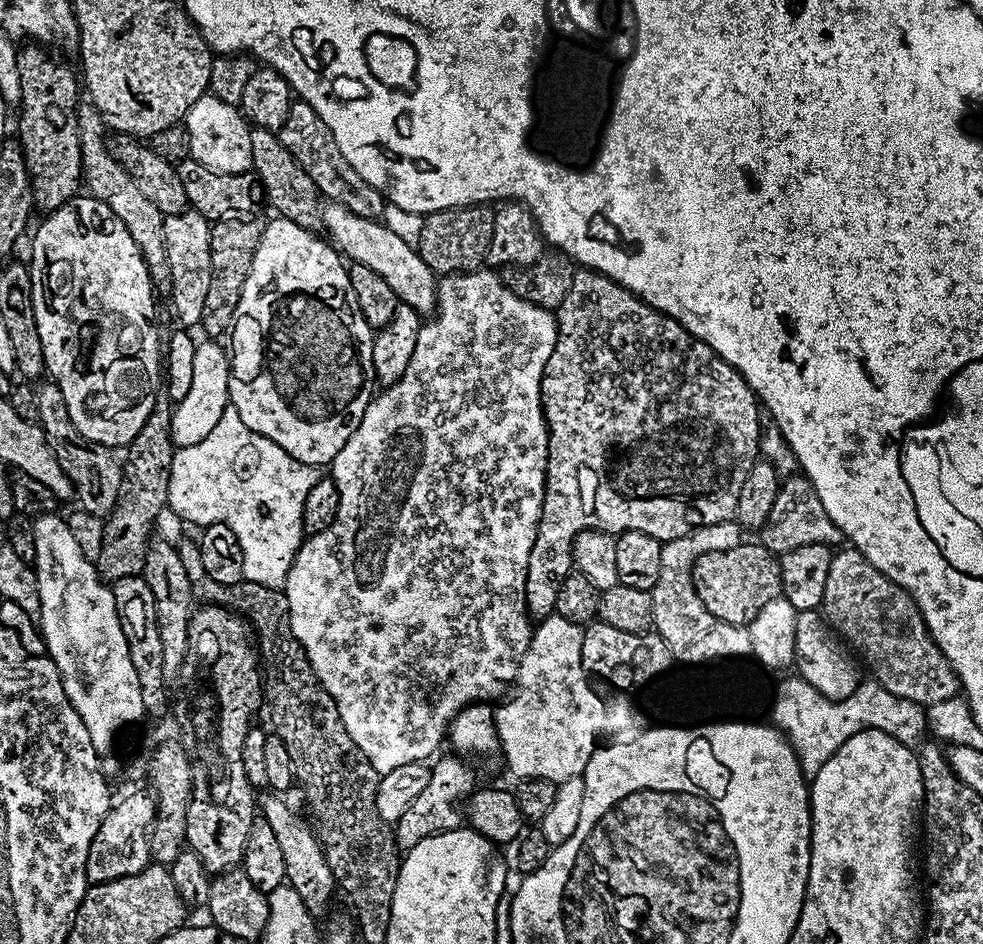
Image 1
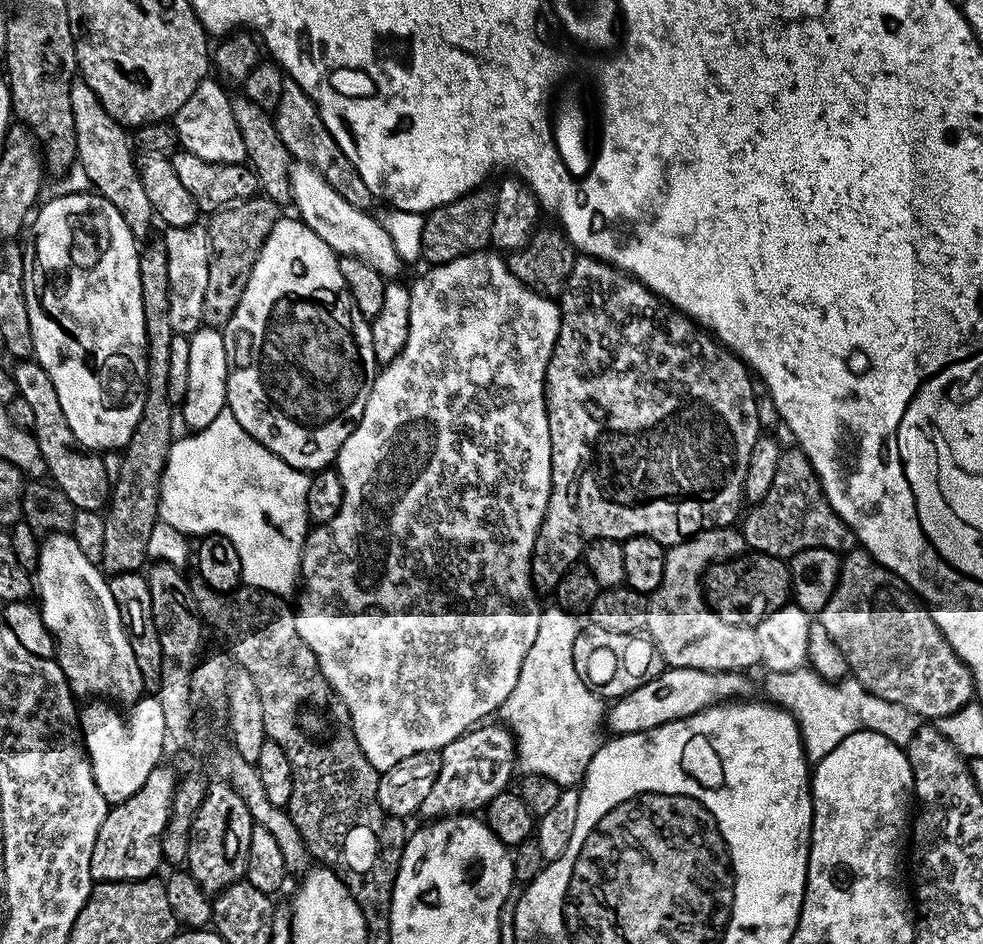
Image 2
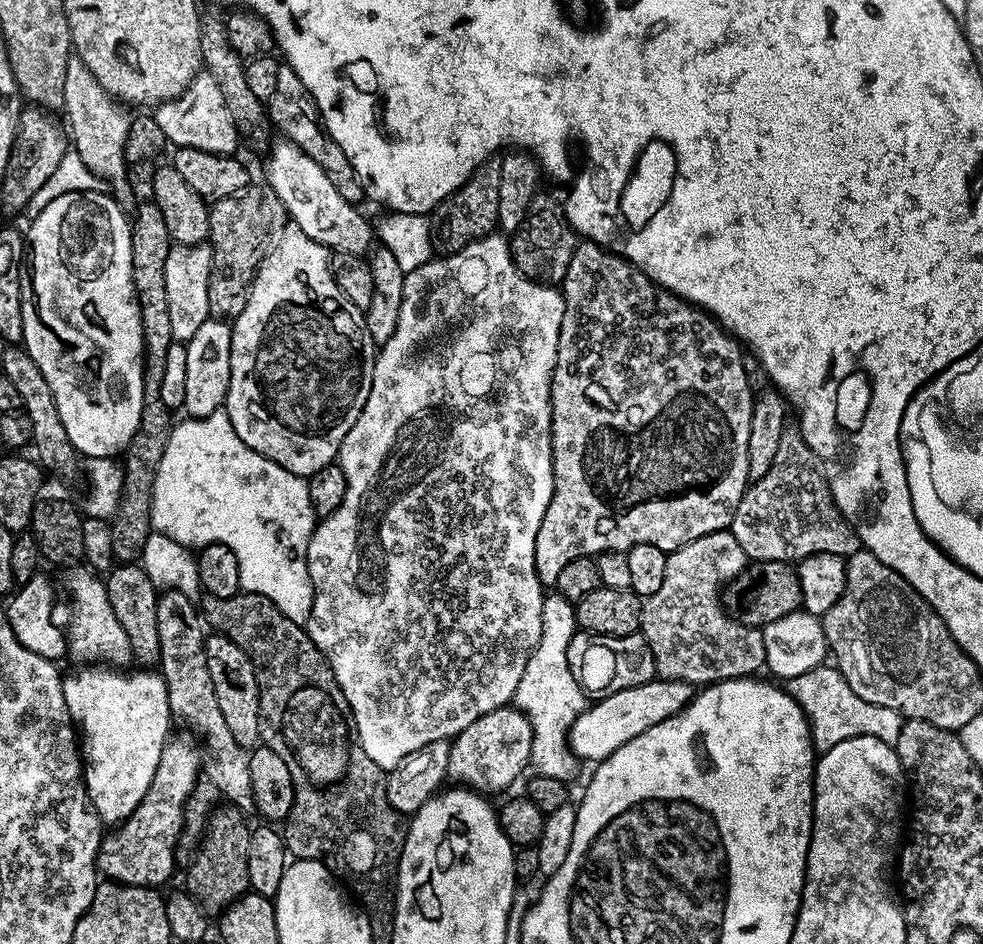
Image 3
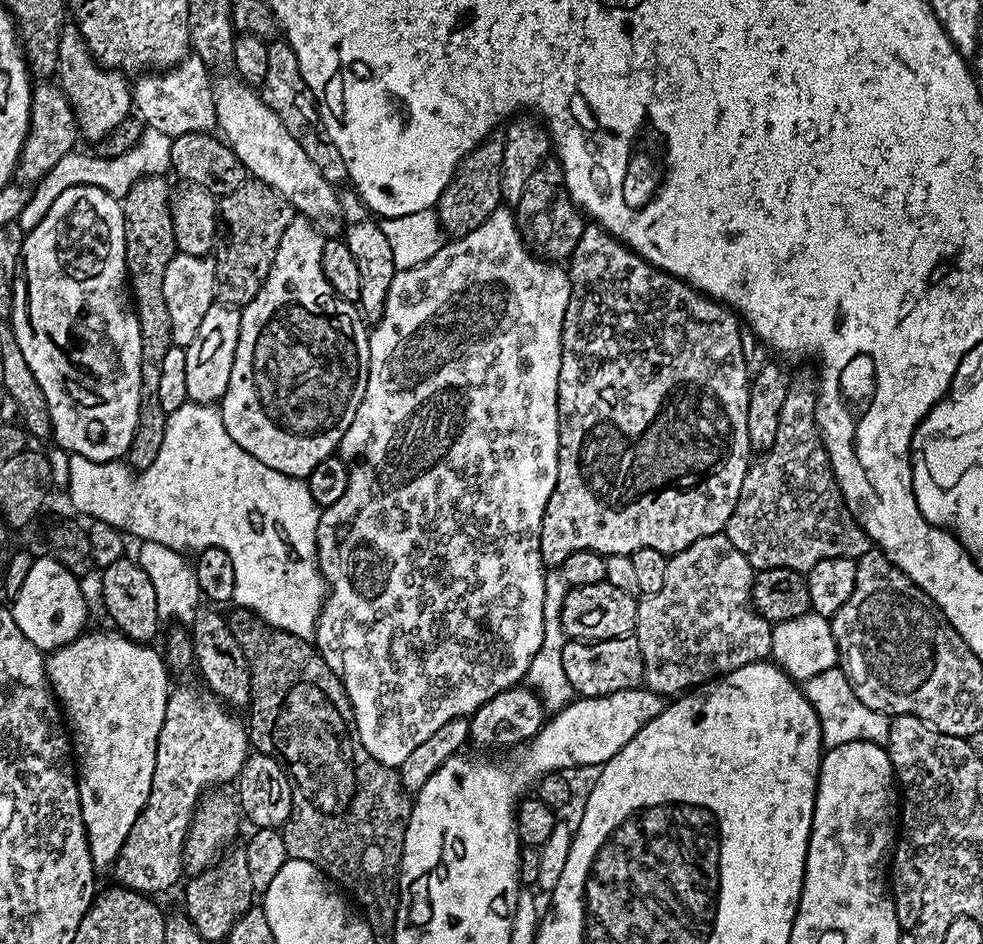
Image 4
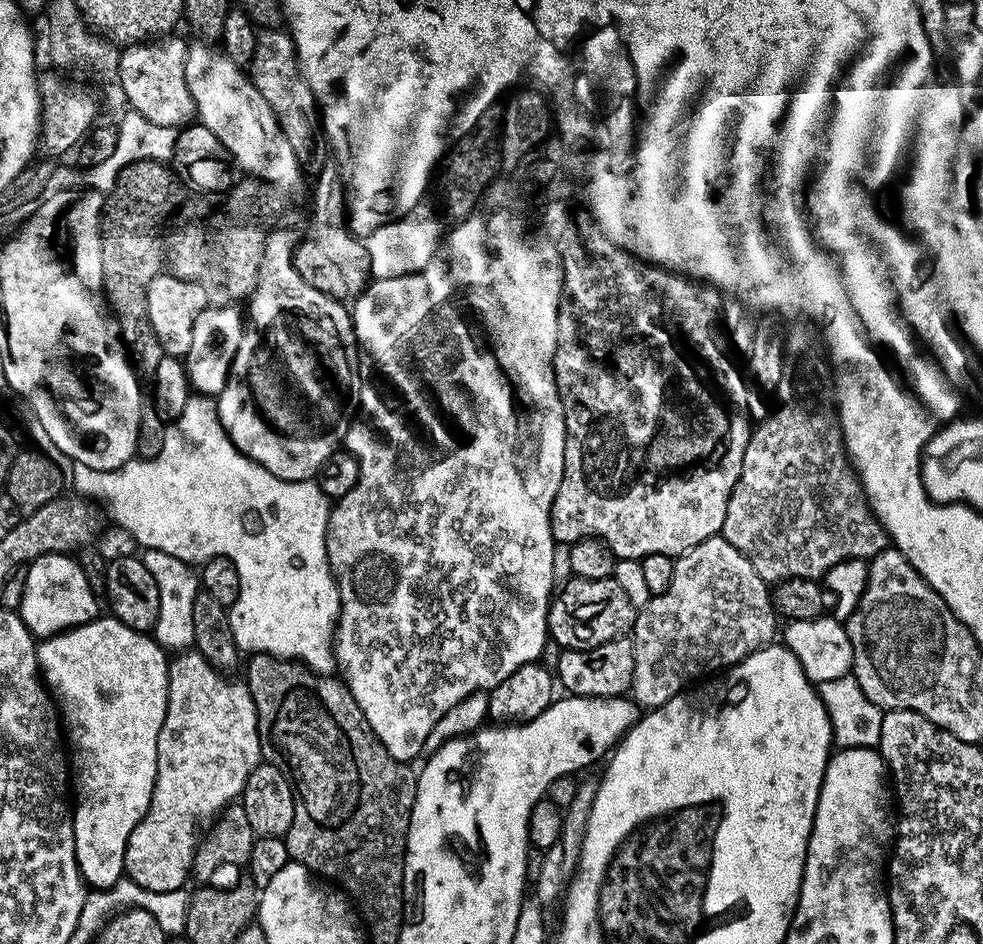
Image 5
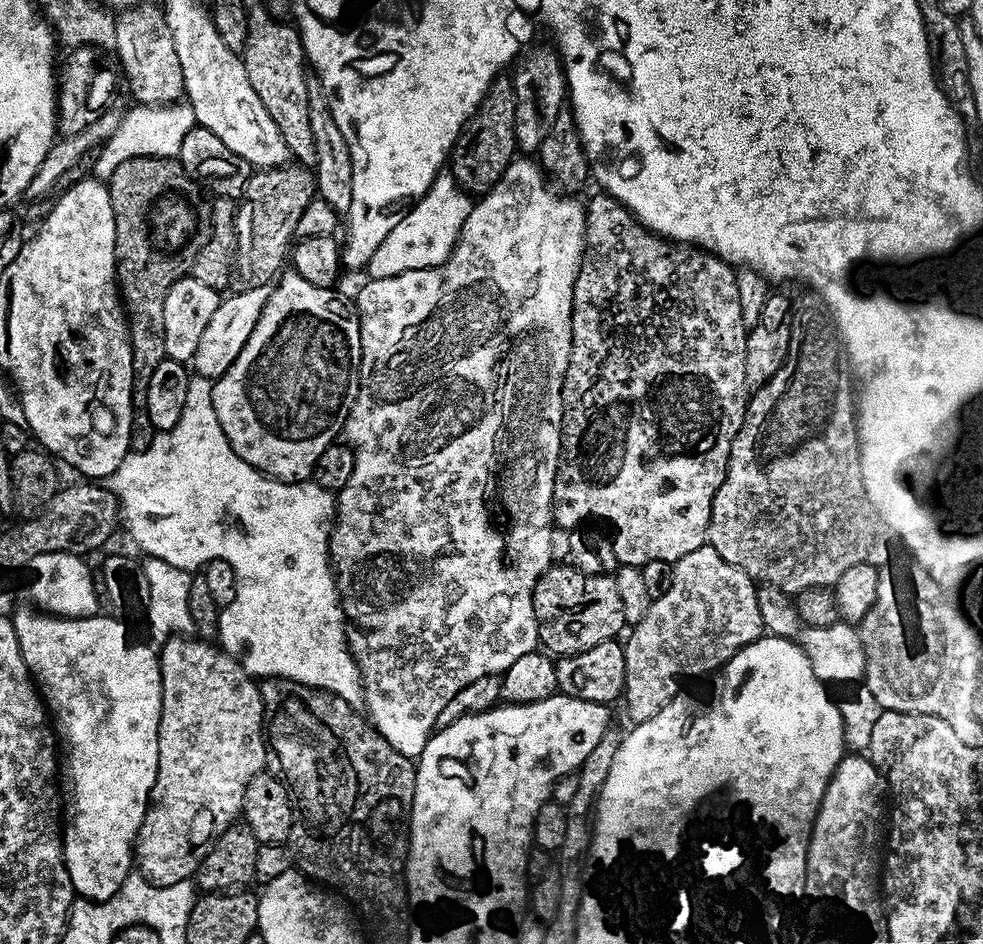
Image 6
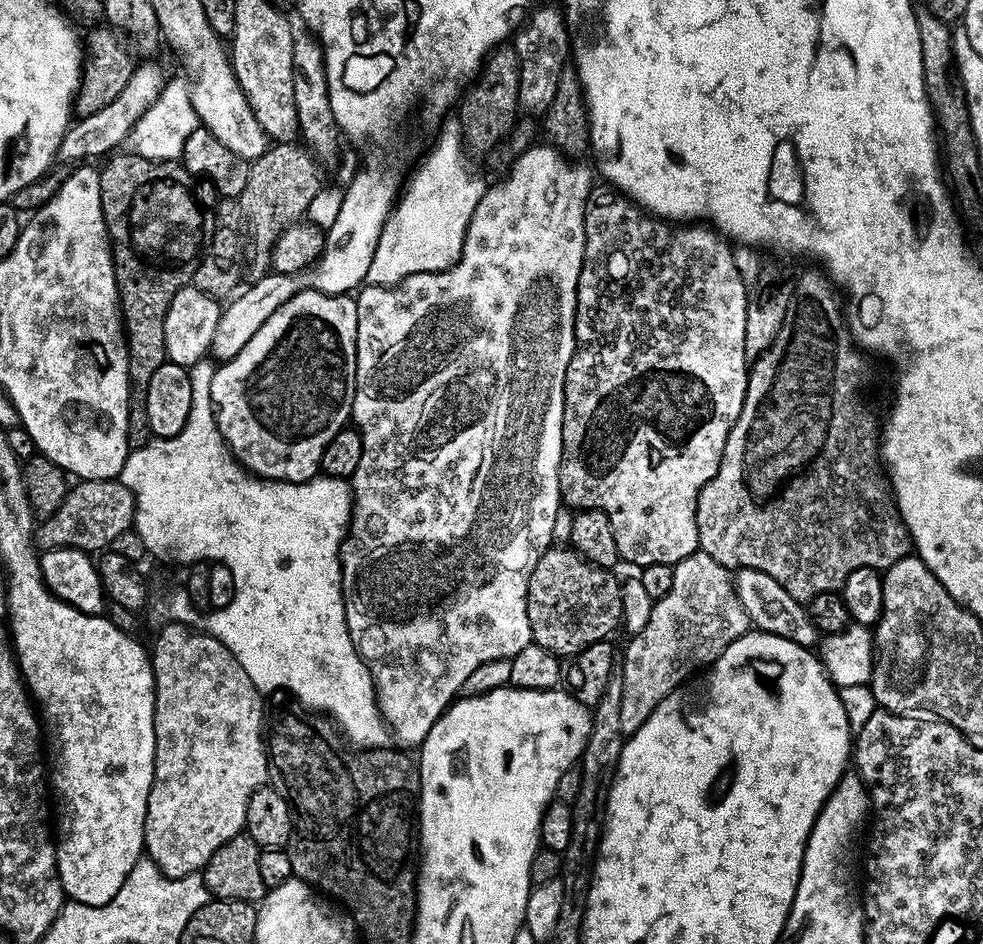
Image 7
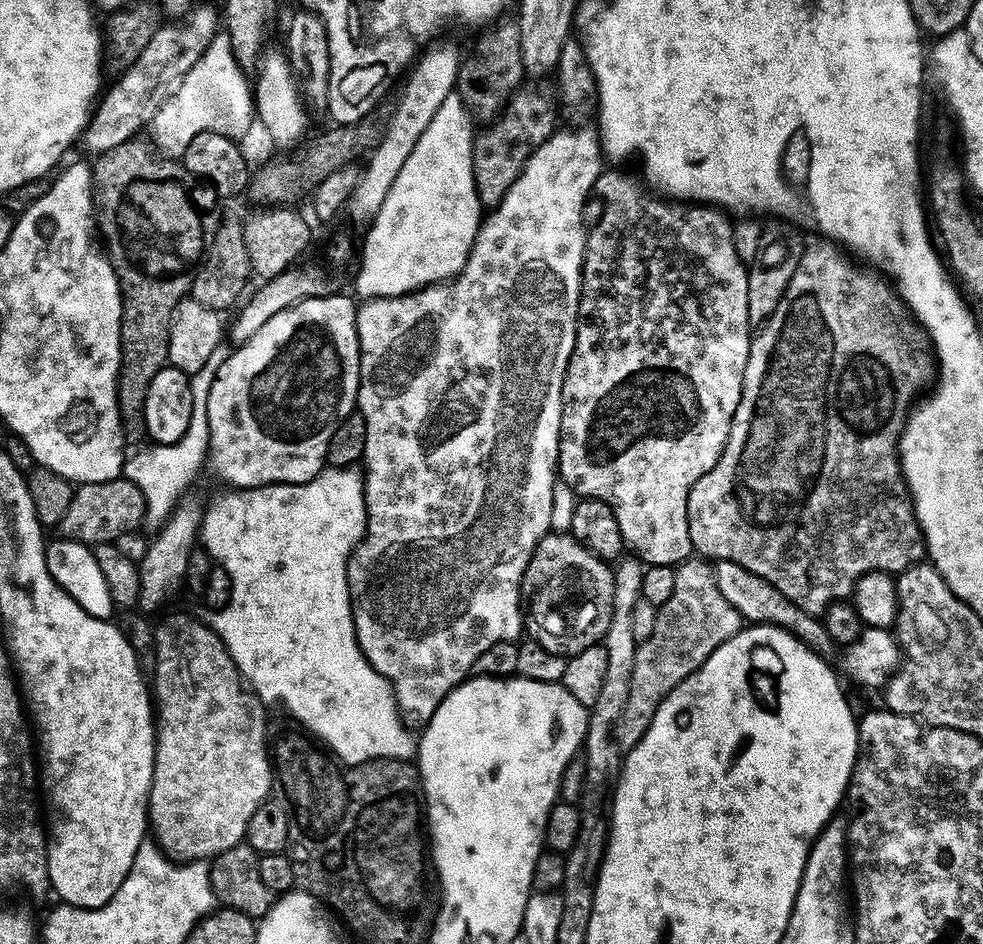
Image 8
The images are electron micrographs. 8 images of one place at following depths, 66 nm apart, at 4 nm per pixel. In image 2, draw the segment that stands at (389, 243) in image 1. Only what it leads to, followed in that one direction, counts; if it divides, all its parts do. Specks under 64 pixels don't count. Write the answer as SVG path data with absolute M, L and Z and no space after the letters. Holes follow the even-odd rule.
M299 162L293 163L292 171L292 198L291 203L296 204L299 219L304 221L326 246L330 246L332 251L340 256L356 256L362 262L374 266L385 278L396 278L400 275L402 261L400 255L396 253L394 242L390 240L390 234L381 226L379 219L371 211L350 206L338 190L334 190L330 185L317 174L308 164Z

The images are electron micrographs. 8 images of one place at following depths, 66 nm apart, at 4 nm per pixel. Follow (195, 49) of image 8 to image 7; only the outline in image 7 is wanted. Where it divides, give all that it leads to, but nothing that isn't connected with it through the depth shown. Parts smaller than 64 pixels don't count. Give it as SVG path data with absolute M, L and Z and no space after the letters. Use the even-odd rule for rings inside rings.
M137 63L130 82L126 82L126 88L122 90L122 94L118 94L118 98L102 106L102 110L89 116L81 116L69 125L60 143L59 159L63 163L75 165L77 162L92 162L95 156L107 157L109 153L117 149L114 147L119 143L121 145L127 139L134 122L138 122L138 118L142 118L146 110L154 106L154 102L162 94L164 85L169 79L169 73L164 73L162 65Z

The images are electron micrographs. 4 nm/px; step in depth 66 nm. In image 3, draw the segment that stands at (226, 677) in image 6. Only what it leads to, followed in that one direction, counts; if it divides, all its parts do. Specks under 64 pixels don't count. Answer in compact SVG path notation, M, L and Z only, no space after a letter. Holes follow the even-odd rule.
M176 738L169 739L168 743L164 745L162 750L162 758L158 758L158 770L154 770L154 782L150 782L150 790L146 790L146 794L142 798L142 802L137 806L127 818L124 819L124 823L113 827L112 832L103 837L100 842L100 853L96 855L96 866L101 877L107 878L109 881L117 884L137 884L143 888L159 889L160 884L164 884L172 876L172 868L177 867L176 863L176 843L180 837L180 827L184 821L184 807L186 806L186 798L190 798L190 790L194 790L194 782L198 779L202 772L202 752L198 747L197 741L192 740L176 740Z

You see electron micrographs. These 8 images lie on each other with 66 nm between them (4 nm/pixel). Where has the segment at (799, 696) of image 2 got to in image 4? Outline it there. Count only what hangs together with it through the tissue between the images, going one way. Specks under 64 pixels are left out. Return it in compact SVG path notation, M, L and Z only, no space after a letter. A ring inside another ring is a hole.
M837 666L814 674L814 678L803 681L802 691L810 706L814 706L814 714L818 714L820 743L825 749L846 746L846 742L855 740L887 745L889 717L858 702L858 694L854 694L843 668Z

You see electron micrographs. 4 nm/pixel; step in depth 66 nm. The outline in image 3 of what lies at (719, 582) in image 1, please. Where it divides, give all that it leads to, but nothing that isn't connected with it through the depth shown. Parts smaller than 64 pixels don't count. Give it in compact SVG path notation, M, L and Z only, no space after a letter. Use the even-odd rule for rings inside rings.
M757 560L749 563L726 585L722 592L725 609L741 624L763 626L770 622L778 622L778 618L786 618L786 614L797 611L802 605L802 582L798 582L795 567L786 560Z

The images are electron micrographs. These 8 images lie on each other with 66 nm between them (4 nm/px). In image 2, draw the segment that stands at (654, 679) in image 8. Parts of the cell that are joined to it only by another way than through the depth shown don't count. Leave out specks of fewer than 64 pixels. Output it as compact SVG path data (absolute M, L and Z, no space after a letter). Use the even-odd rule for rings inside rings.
M735 527L706 528L681 544L665 551L666 570L658 590L648 602L647 635L662 654L670 668L689 668L707 672L748 672L757 667L762 658L755 628L739 628L737 624L722 622L704 598L704 573L721 560L731 560L745 551L743 531Z

